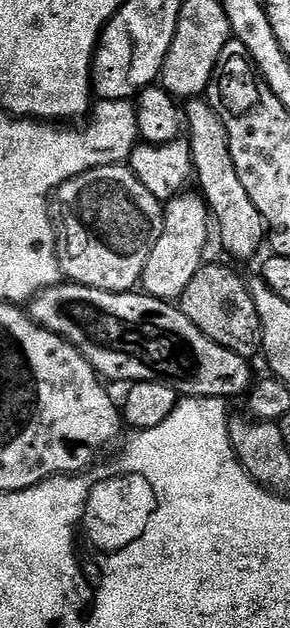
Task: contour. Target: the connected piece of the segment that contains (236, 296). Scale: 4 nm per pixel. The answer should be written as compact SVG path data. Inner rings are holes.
M203 264L199 272L191 279L191 284L181 293L179 308L215 344L235 352L239 356L250 360L256 359L261 349L261 321L253 303L253 296L249 292L246 279L241 279L233 270L225 266L209 266Z

